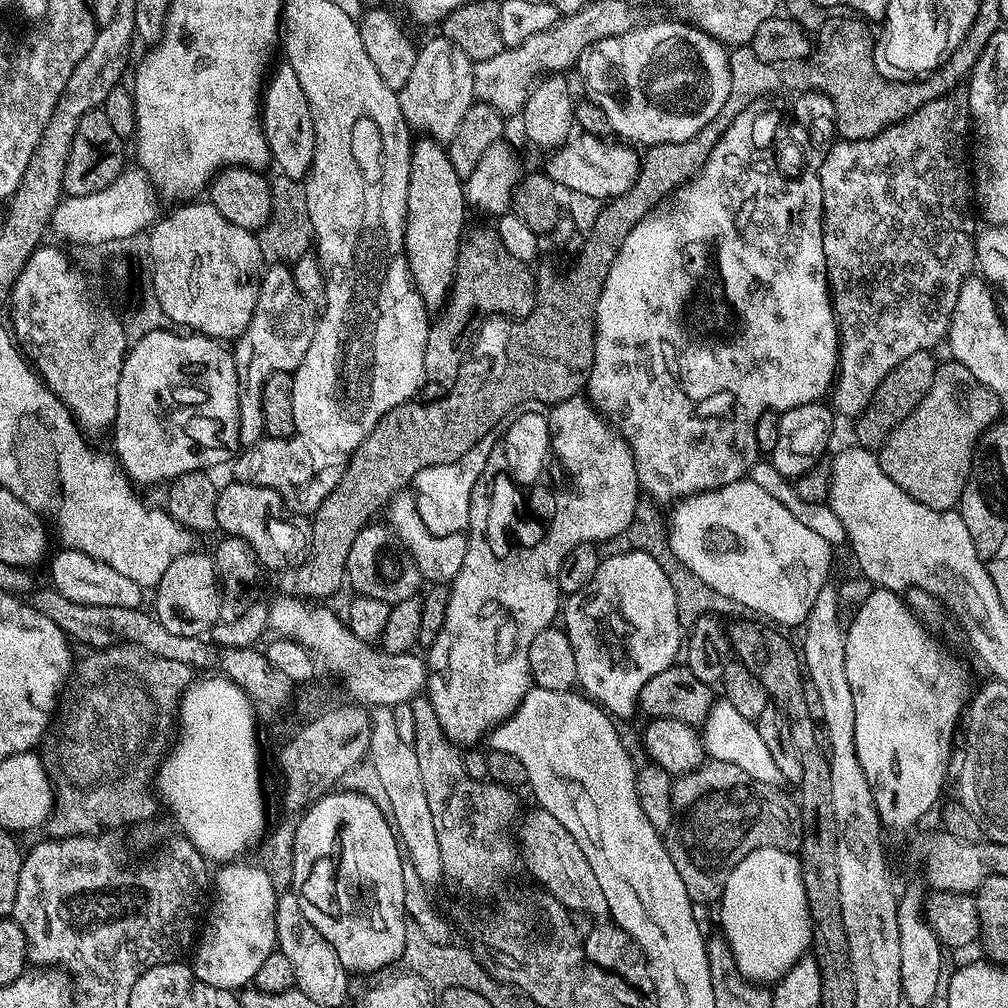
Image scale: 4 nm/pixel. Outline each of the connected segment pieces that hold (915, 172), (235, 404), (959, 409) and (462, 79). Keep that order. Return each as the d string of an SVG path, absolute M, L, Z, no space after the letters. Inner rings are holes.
M953 90L947 96L939 96L936 100L926 102L926 106L922 106L914 114L910 114L905 120L900 120L897 124L891 124L888 128L884 128L876 136L871 136L868 140L840 140L833 143L827 149L828 152L824 156L824 161L821 162L820 168L818 167L818 175L820 178L820 185L822 186L822 206L824 207L824 233L822 234L822 246L824 247L824 261L828 267L828 282L830 291L833 295L832 306L836 309L836 319L840 333L840 362L836 370L836 378L830 389L830 404L834 409L835 415L849 416L855 418L861 416L866 410L866 406L872 400L872 395L878 390L878 386L882 382L882 378L886 378L886 374L890 374L890 370L894 370L894 366L898 366L906 358L910 358L910 354L918 354L925 350L935 349L935 344L945 339L948 335L948 327L952 321L954 314L954 306L958 302L958 290L964 285L964 281L968 279L970 273L973 271L976 264L976 245L974 243L973 233L968 233L968 224L964 221L964 212L960 208L964 208L968 204L968 199L973 199L974 196L974 180L970 175L968 176L968 152L970 156L970 144L968 148L968 132L970 136L970 113L968 110L968 93L964 90Z
M148 330L140 341L129 347L122 366L122 374L118 382L118 410L114 417L116 424L116 452L115 459L129 481L140 484L160 484L163 480L172 482L178 474L185 472L199 472L212 470L215 464L227 465L233 459L234 453L241 447L240 442L240 379L236 373L236 362L231 351L228 352L223 343L217 342L207 336L199 334L181 334L176 332L164 332L165 330Z
M955 362L941 363L934 374L934 382L903 422L886 438L886 442L878 449L880 465L885 474L910 498L922 502L922 506L930 506L939 512L947 512L959 505L962 494L966 490L966 482L972 473L972 457L975 456L980 436L989 426L1001 419L1000 399L994 395L966 366Z
M436 34L433 40L419 45L414 70L410 70L410 78L406 86L398 93L400 109L405 120L413 129L428 128L427 135L431 139L447 142L454 138L454 130L458 130L458 122L470 110L474 103L474 61L443 34Z

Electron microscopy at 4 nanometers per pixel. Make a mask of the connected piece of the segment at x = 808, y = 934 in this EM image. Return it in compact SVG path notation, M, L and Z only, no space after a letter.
M759 848L746 854L746 858L738 862L738 866L724 881L719 900L720 924L724 927L721 928L722 935L732 947L732 953L740 967L740 975L768 986L779 982L797 962L805 959L812 943L813 922L803 886L801 861L793 853L784 852L780 848Z

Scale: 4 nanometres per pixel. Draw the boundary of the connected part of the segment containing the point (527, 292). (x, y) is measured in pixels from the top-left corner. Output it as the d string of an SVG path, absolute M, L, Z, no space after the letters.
M465 227L464 234L460 238L460 249L456 259L456 276L452 279L452 290L448 293L447 301L439 313L440 316L428 325L428 337L426 338L426 354L422 358L424 378L429 385L437 384L440 390L447 390L454 386L454 382L460 373L460 367L465 362L470 352L470 341L477 335L480 323L484 316L512 316L508 318L523 318L529 316L538 307L538 284L532 281L532 272L525 261L514 258L502 246L499 235L488 228Z

